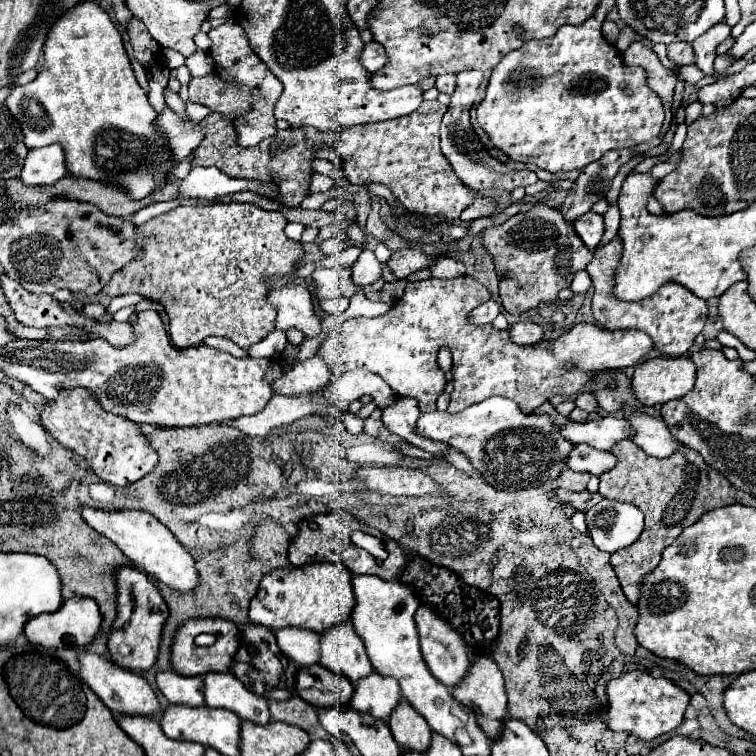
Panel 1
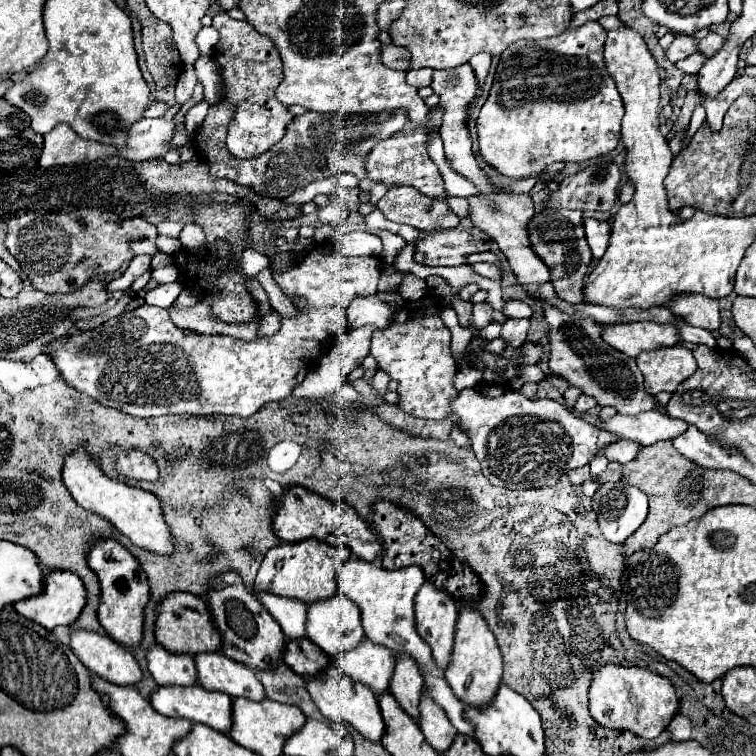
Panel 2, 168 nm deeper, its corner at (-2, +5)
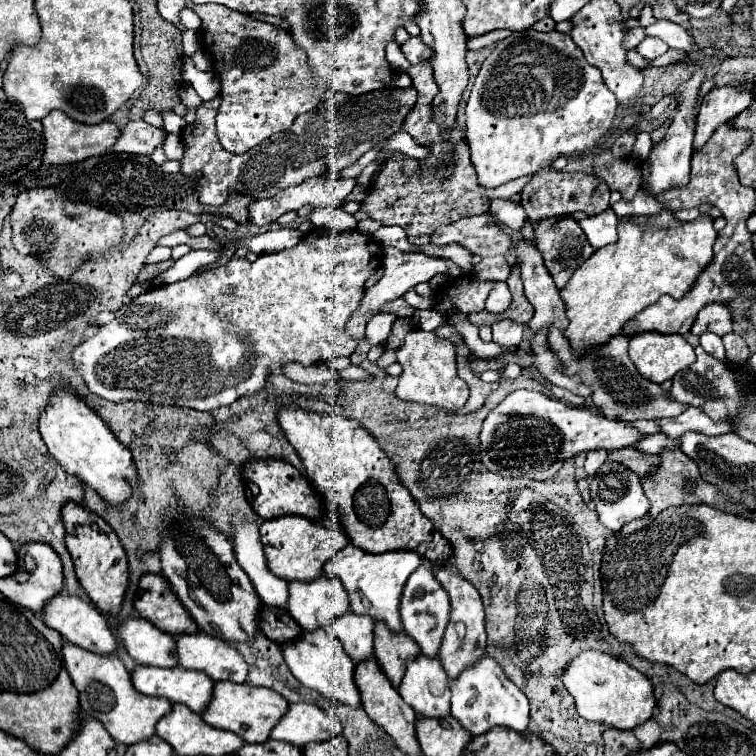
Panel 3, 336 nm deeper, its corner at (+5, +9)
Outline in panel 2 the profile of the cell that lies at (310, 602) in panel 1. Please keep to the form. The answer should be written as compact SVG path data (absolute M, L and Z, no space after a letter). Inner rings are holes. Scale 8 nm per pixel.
M301 541L301 543L279 543L273 547L255 577L253 593L263 593L263 585L267 593L275 593L277 597L291 597L303 603L315 603L331 599L339 591L339 569L351 557L351 551L337 545L325 545L321 541Z

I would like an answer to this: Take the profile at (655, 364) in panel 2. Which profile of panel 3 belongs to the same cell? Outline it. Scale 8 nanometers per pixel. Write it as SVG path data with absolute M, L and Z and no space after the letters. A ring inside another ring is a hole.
M636 333L628 353L640 375L654 383L672 379L694 361L694 349L684 337L664 333Z

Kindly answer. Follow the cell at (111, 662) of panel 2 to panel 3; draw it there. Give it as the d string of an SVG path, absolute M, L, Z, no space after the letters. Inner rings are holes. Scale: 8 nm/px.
M60 591L56 597L52 597L52 601L48 601L48 605L44 605L44 623L56 629L70 643L82 649L88 649L92 653L114 653L116 651L116 637L110 631L104 613L86 595L70 595L66 591Z

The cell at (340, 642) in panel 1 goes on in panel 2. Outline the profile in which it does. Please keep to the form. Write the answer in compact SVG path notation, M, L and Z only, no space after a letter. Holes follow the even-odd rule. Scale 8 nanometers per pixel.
M337 591L335 597L327 601L311 603L307 609L307 637L319 645L329 657L337 657L345 649L355 649L355 645L361 645L365 641L365 633L359 619L359 609L353 605L353 601Z

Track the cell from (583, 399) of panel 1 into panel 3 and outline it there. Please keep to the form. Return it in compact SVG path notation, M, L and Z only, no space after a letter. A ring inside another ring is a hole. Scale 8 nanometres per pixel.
M638 420L628 423L638 429L642 435L655 434L660 432L658 425L652 420Z

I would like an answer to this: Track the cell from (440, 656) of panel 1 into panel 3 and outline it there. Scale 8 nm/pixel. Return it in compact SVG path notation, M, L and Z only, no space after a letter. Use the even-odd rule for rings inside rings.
M422 563L408 577L404 591L402 591L400 617L402 617L402 625L404 625L406 635L410 635L420 645L420 651L428 657L436 657L440 643L442 643L444 629L448 625L448 619L450 619L450 599L448 599L448 593L444 591L444 587L436 581L432 567L428 563Z

